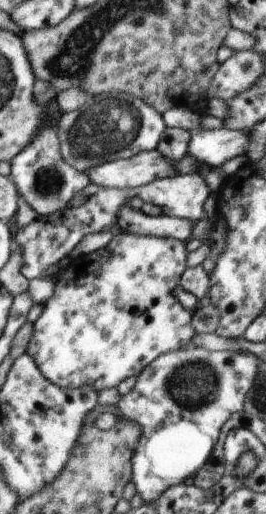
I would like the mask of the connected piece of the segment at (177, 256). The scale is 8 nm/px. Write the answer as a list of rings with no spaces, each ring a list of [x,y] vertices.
[[[119,233],[112,238],[108,246],[105,246],[102,250],[92,252],[89,257],[73,255],[69,264],[64,268],[59,268],[59,271],[54,275],[54,293],[44,302],[40,317],[32,323],[32,336],[25,353],[34,359],[42,376],[45,376],[46,380],[49,380],[52,384],[57,384],[60,388],[76,390],[76,388],[82,388],[82,386],[92,386],[94,392],[100,392],[105,388],[116,388],[120,382],[130,376],[138,376],[146,366],[152,364],[162,354],[192,346],[192,338],[196,335],[192,328],[193,312],[186,309],[174,294],[183,272],[187,269],[185,244],[185,242],[179,240],[158,238],[157,236]]]

